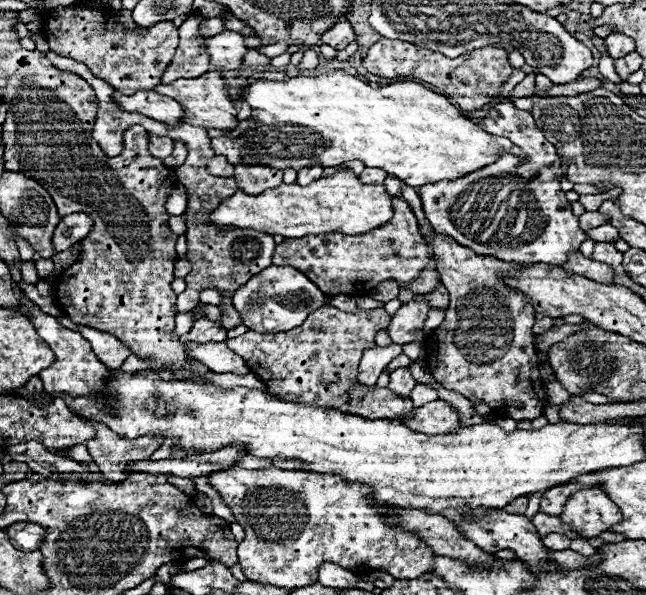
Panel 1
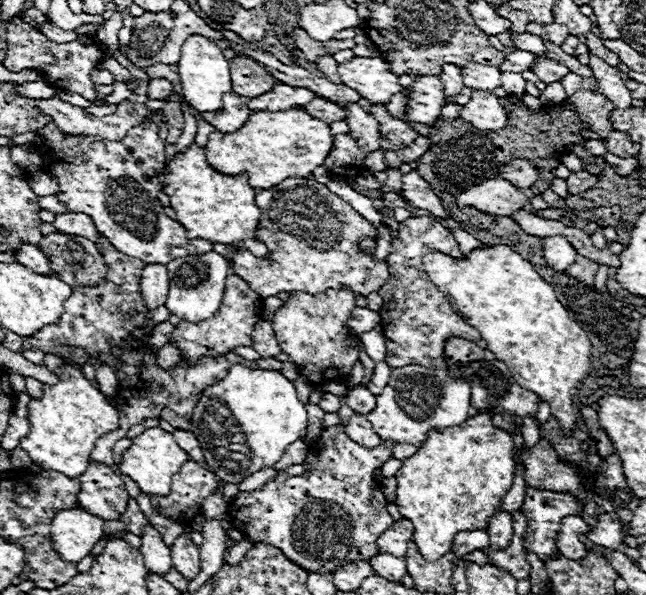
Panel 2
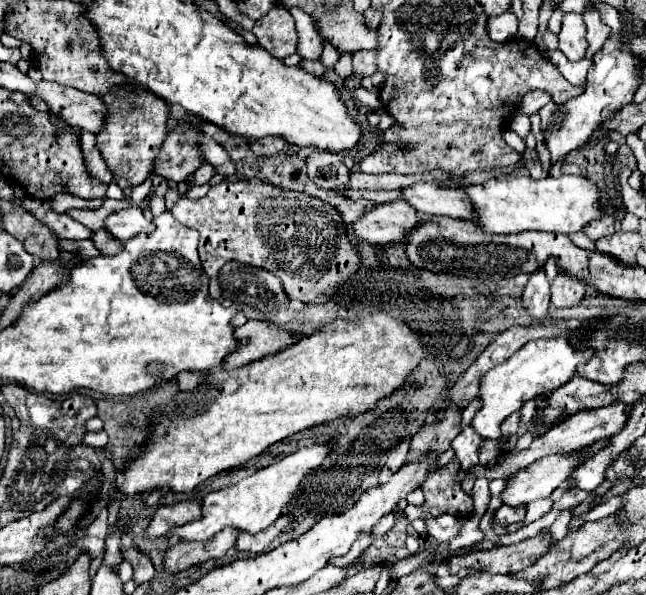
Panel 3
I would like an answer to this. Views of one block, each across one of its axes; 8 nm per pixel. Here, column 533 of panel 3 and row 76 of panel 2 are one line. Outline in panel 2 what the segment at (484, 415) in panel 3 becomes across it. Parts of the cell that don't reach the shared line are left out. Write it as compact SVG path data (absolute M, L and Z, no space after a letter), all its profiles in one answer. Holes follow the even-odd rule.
M352 58L338 66L338 74L342 84L358 90L370 104L386 104L394 94L404 90L390 64L382 58Z

